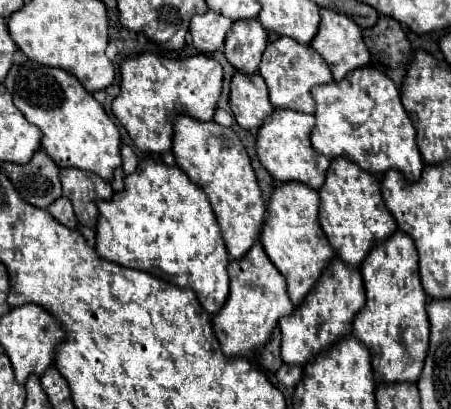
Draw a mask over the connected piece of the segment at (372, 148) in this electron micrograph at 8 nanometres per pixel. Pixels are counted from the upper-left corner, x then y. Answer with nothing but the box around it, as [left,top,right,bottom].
[311,66,423,182]

